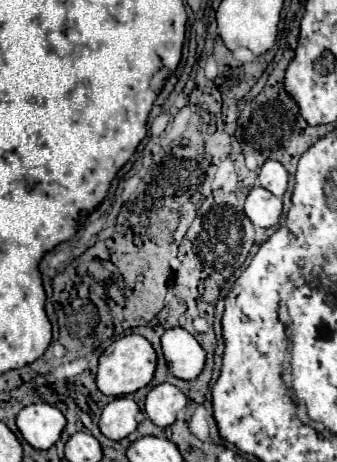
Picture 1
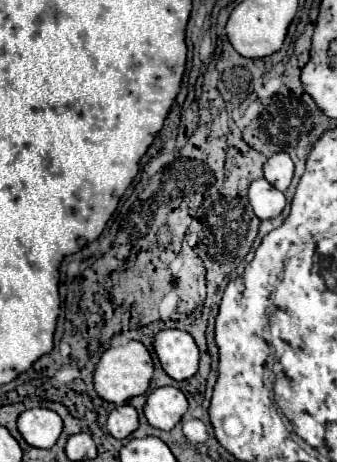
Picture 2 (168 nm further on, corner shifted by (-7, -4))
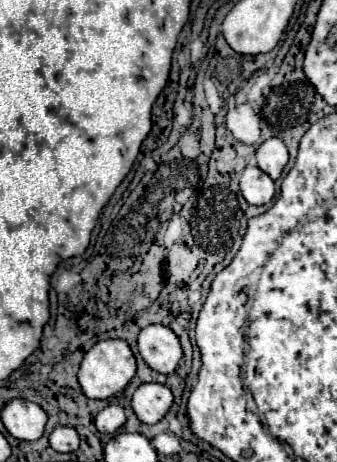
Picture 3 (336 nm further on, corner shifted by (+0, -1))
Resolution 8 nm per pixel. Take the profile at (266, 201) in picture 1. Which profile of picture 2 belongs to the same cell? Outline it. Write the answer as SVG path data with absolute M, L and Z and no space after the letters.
M257 179L249 187L249 203L261 221L279 217L285 209L285 195L265 179Z

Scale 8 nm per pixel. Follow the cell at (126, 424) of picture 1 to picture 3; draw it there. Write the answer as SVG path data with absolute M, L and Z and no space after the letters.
M110 404L106 406L104 410L98 412L98 416L94 418L96 422L96 428L104 434L114 434L118 428L124 426L126 422L126 414L124 414L124 408L120 404Z

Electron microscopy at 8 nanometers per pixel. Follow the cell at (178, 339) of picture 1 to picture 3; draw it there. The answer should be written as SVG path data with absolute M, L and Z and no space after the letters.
M152 324L140 330L138 352L152 370L162 374L172 374L182 358L178 336L162 324Z

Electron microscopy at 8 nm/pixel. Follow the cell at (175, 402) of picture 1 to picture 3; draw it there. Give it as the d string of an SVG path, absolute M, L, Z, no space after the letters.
M140 384L132 396L132 408L140 422L156 424L166 416L174 396L164 384Z

